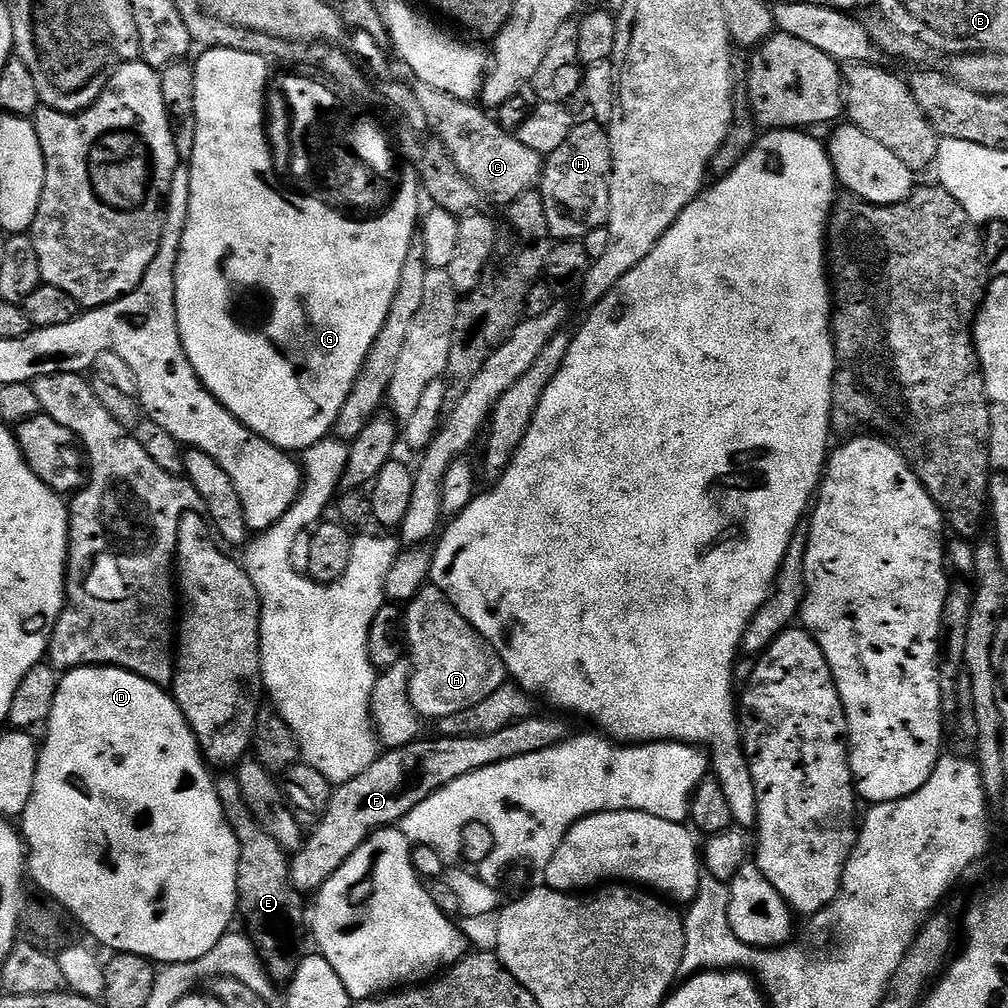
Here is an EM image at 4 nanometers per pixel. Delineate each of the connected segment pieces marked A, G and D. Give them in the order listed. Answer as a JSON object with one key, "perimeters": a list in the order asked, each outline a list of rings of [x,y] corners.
{"perimeters":[[[[425,586],[407,601],[404,614],[404,635],[406,652],[412,661],[412,677],[410,678],[410,702],[414,710],[425,721],[439,722],[450,714],[458,714],[462,710],[470,710],[470,706],[478,706],[494,690],[498,690],[506,682],[504,663],[499,654],[490,646],[488,637],[480,629],[472,625],[454,604],[448,601],[447,595],[435,586]]],[[[210,48],[199,54],[200,61],[195,61],[194,64],[196,133],[188,168],[190,210],[186,230],[182,234],[176,271],[178,330],[198,378],[214,394],[214,398],[222,402],[222,406],[226,406],[226,410],[230,410],[234,418],[238,418],[251,432],[258,434],[266,442],[276,448],[283,448],[289,454],[300,454],[333,431],[339,411],[342,410],[343,403],[346,402],[347,395],[366,362],[366,354],[370,354],[370,346],[374,346],[374,338],[378,338],[378,330],[382,330],[382,322],[386,322],[386,314],[390,314],[390,302],[394,302],[398,278],[402,278],[402,266],[406,266],[410,246],[417,239],[418,221],[422,216],[422,185],[418,168],[415,163],[409,162],[408,170],[400,172],[400,180],[404,180],[404,184],[400,184],[400,200],[396,200],[396,208],[392,208],[392,212],[388,212],[388,216],[384,216],[380,224],[348,224],[348,220],[332,216],[328,208],[323,208],[321,204],[312,204],[312,200],[284,196],[284,192],[276,189],[272,164],[268,164],[268,148],[264,148],[264,136],[260,136],[260,88],[264,88],[265,57],[225,48]]],[[[74,668],[60,677],[54,710],[44,738],[34,778],[34,794],[30,794],[30,802],[22,817],[22,839],[26,845],[26,868],[31,883],[33,880],[43,895],[53,896],[79,927],[81,924],[98,943],[113,948],[113,953],[143,956],[160,966],[190,963],[209,954],[233,927],[234,888],[238,884],[240,851],[238,838],[234,838],[234,830],[222,810],[222,802],[218,802],[213,773],[175,700],[154,682],[124,668]]]]}

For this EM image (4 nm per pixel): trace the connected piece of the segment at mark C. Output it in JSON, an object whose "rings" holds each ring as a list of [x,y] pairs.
{"rings":[[[423,86],[417,87],[416,93],[422,102],[422,110],[426,110],[428,128],[436,131],[435,139],[444,145],[458,170],[462,170],[487,199],[489,196],[494,203],[507,206],[527,197],[527,192],[539,185],[545,157],[522,146],[515,134],[493,117],[491,120],[488,117],[491,115],[479,103],[459,100],[454,94]]]}

